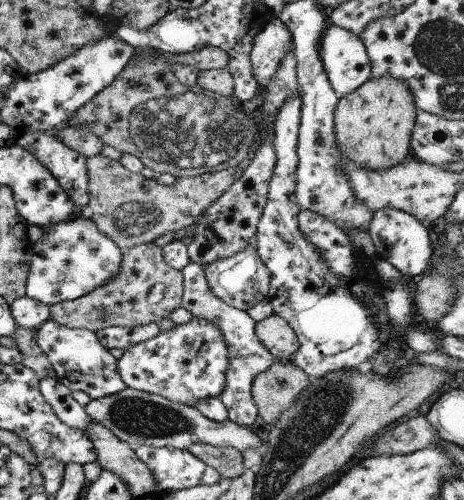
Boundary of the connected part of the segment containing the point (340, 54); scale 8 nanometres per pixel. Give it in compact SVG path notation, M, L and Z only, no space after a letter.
M329 24L322 33L318 57L322 61L322 69L328 78L330 87L338 98L354 91L361 83L370 78L370 63L360 38L338 25Z

